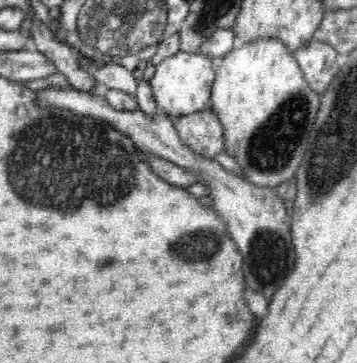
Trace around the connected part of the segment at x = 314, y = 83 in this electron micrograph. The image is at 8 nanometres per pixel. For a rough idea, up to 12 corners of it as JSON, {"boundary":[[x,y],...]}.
{"boundary":[[314,39],[294,58],[308,87],[325,92],[340,69],[337,50]]}

